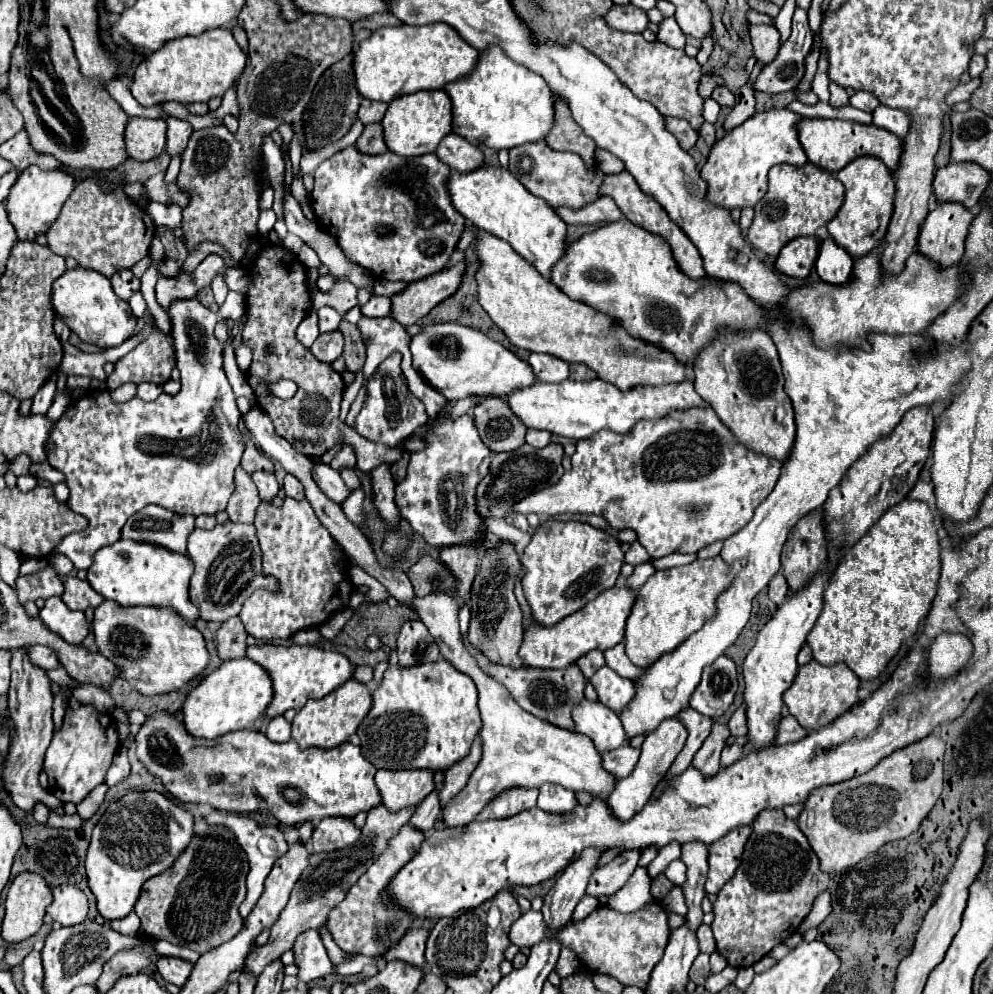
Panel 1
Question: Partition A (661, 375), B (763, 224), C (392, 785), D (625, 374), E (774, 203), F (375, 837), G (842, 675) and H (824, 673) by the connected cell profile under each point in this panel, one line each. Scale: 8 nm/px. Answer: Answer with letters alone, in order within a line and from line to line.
A D
B E
C
F
G H

